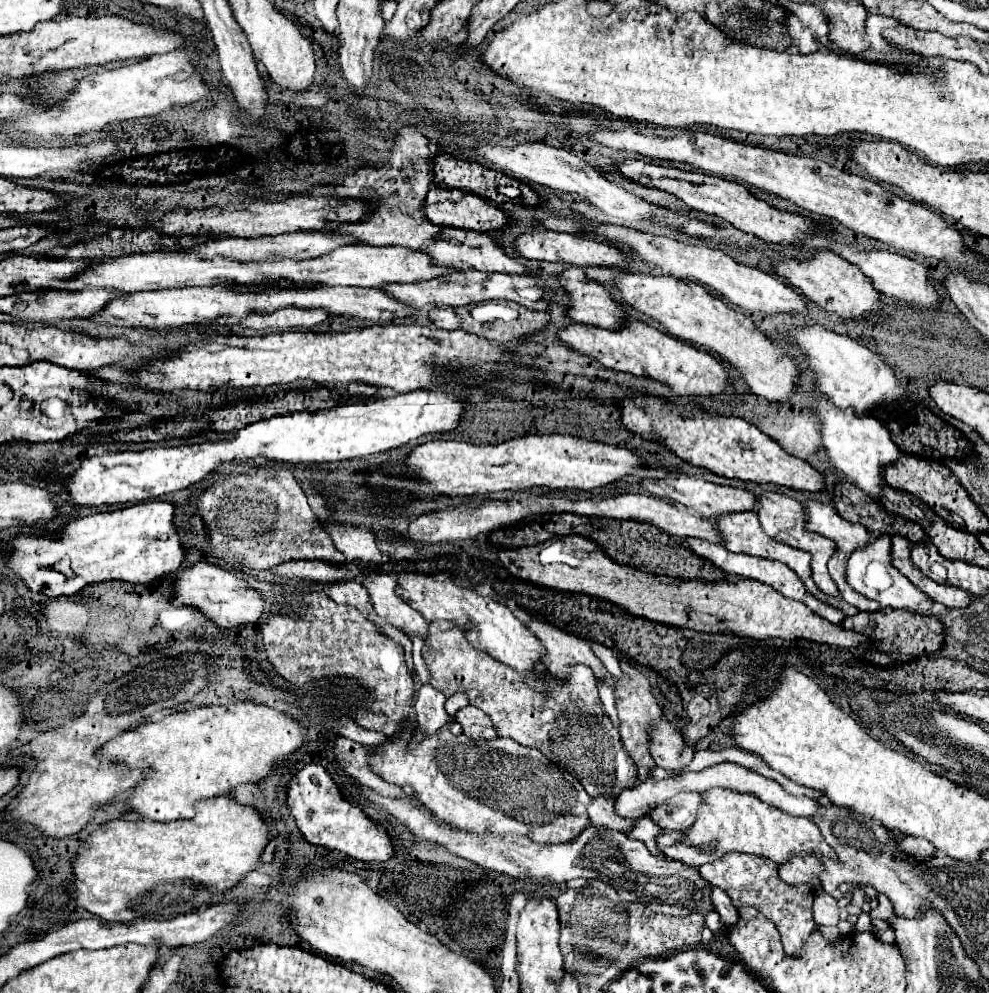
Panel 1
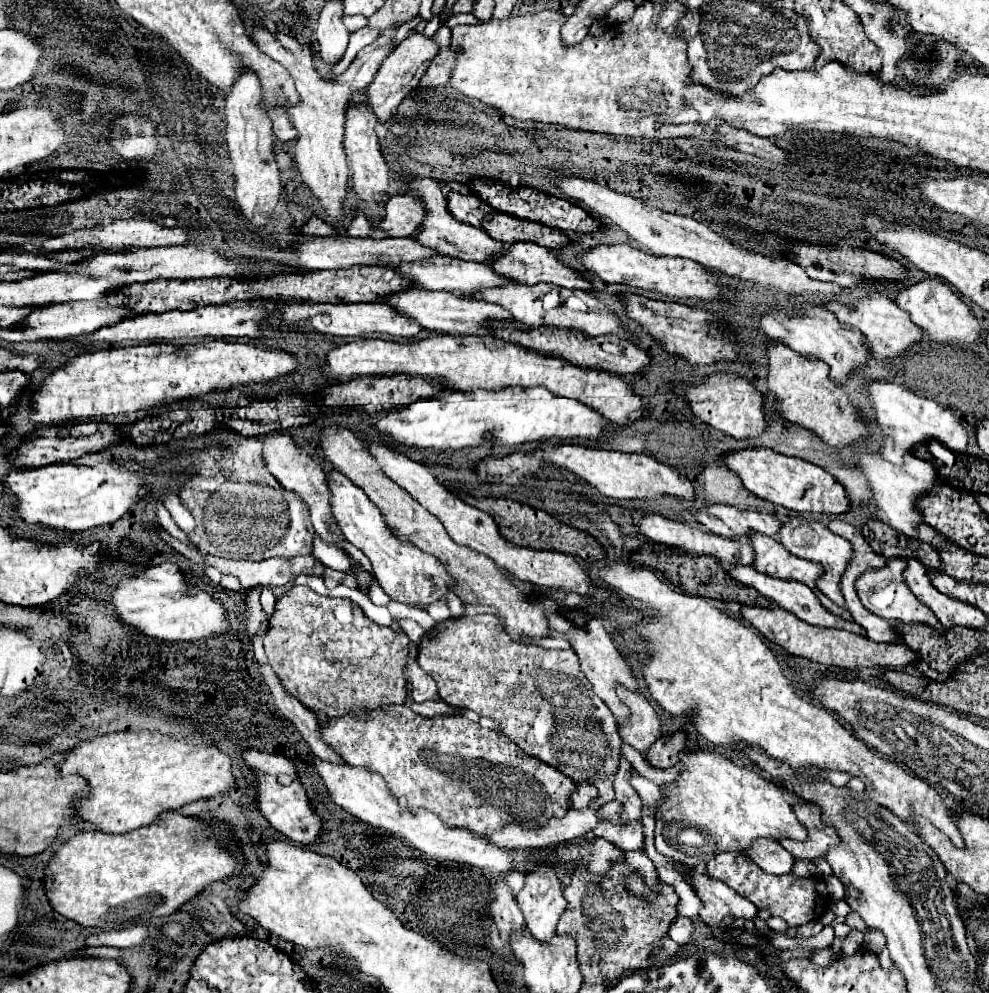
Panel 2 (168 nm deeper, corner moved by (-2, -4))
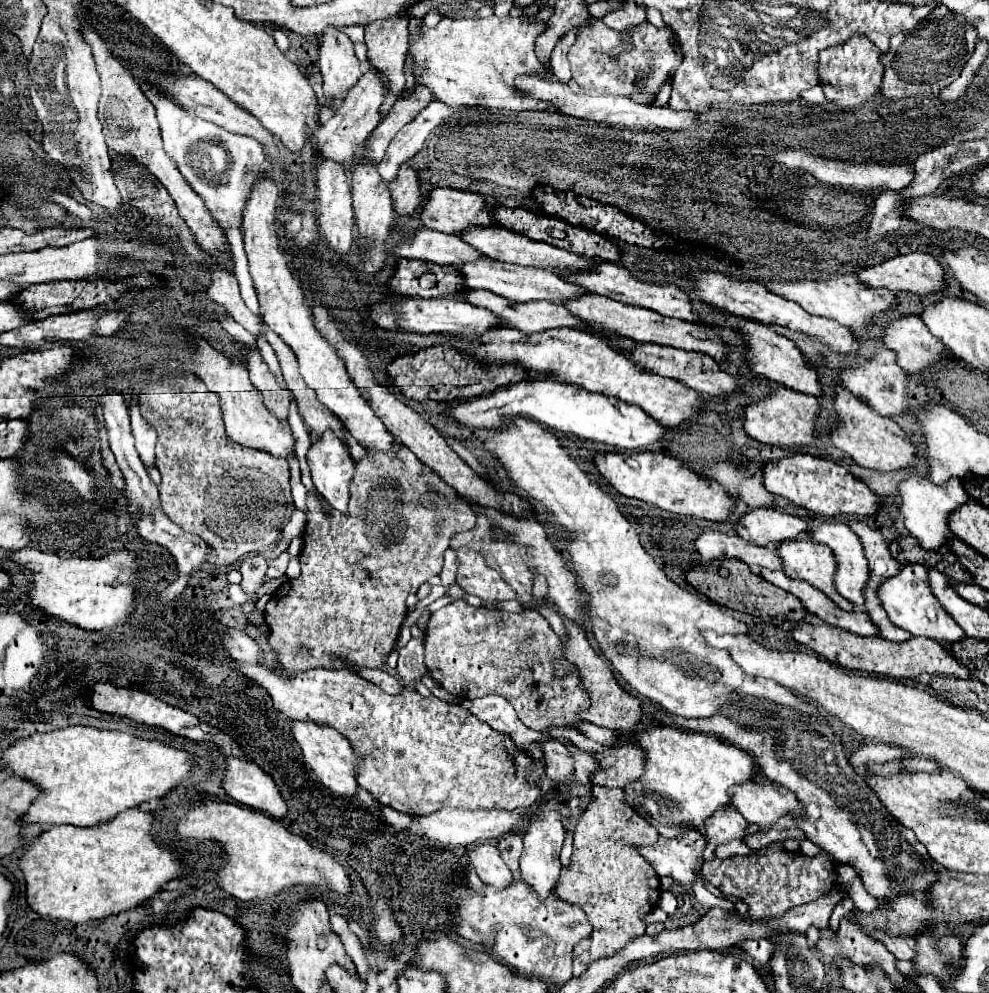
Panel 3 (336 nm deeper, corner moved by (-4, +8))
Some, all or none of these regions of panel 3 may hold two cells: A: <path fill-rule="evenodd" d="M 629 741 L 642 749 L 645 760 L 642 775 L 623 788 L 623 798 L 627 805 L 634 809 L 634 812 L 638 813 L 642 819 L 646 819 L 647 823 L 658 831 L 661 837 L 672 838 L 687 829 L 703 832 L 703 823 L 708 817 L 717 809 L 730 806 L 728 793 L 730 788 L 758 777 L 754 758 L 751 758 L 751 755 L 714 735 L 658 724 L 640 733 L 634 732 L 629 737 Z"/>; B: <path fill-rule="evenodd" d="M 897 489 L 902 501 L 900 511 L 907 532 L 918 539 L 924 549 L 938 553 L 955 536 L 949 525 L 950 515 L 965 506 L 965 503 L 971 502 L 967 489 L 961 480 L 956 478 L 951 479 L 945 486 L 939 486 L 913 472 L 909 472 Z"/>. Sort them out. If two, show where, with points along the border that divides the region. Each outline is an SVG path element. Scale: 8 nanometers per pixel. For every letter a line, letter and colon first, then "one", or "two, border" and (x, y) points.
A: one
B: one

